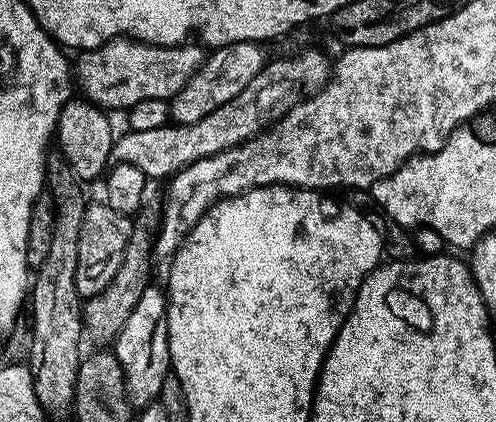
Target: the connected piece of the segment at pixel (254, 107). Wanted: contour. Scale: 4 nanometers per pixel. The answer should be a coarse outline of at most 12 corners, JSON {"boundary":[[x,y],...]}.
{"boundary":[[319,50],[268,61],[193,124],[128,129],[110,165],[170,179],[256,138],[330,82]]}

